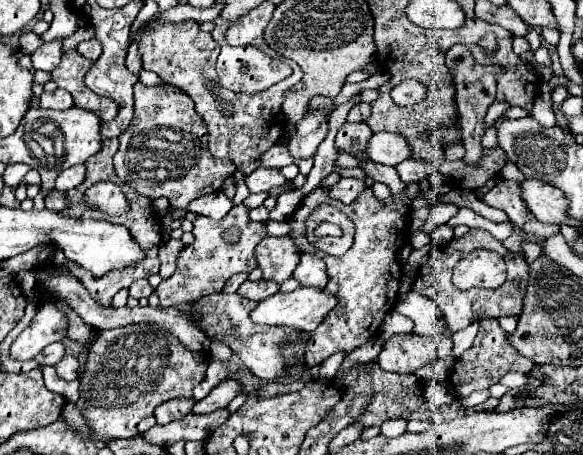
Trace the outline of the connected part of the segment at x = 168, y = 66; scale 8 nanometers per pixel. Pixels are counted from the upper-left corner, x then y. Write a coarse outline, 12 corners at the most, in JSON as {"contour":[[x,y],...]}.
{"contour":[[196,21],[132,35],[144,69],[192,97],[210,153],[244,175],[284,135],[302,79],[254,97],[218,85],[220,45]]}

